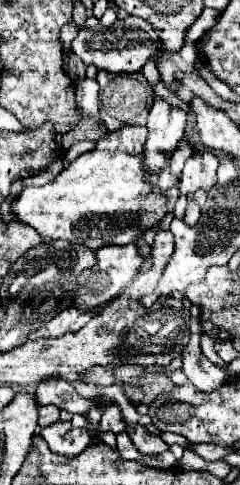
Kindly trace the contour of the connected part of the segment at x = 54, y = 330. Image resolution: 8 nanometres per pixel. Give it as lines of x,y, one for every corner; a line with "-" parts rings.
66,308
62,312
58,312
48,324
44,324
42,328
34,330
28,338
30,340
40,340
40,338
60,338
66,332
74,332
80,330
88,318
92,318
92,314
80,314
76,308

